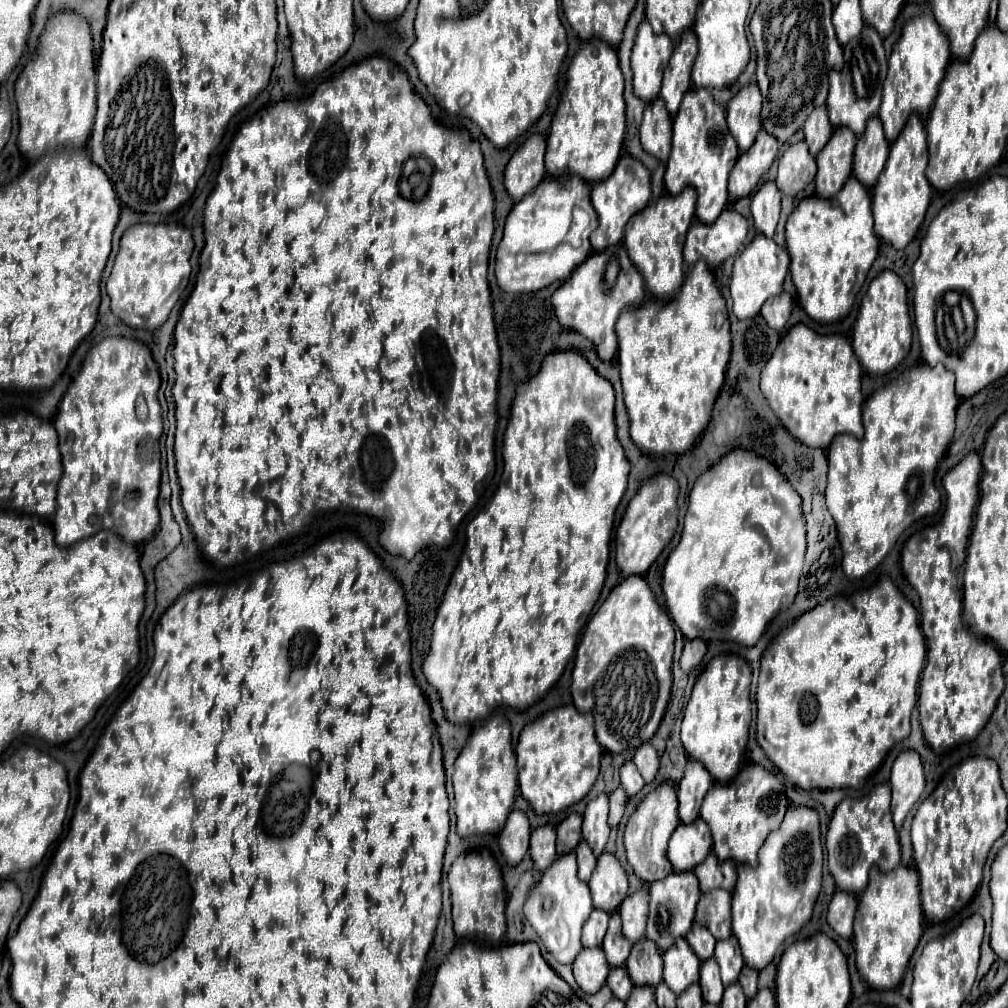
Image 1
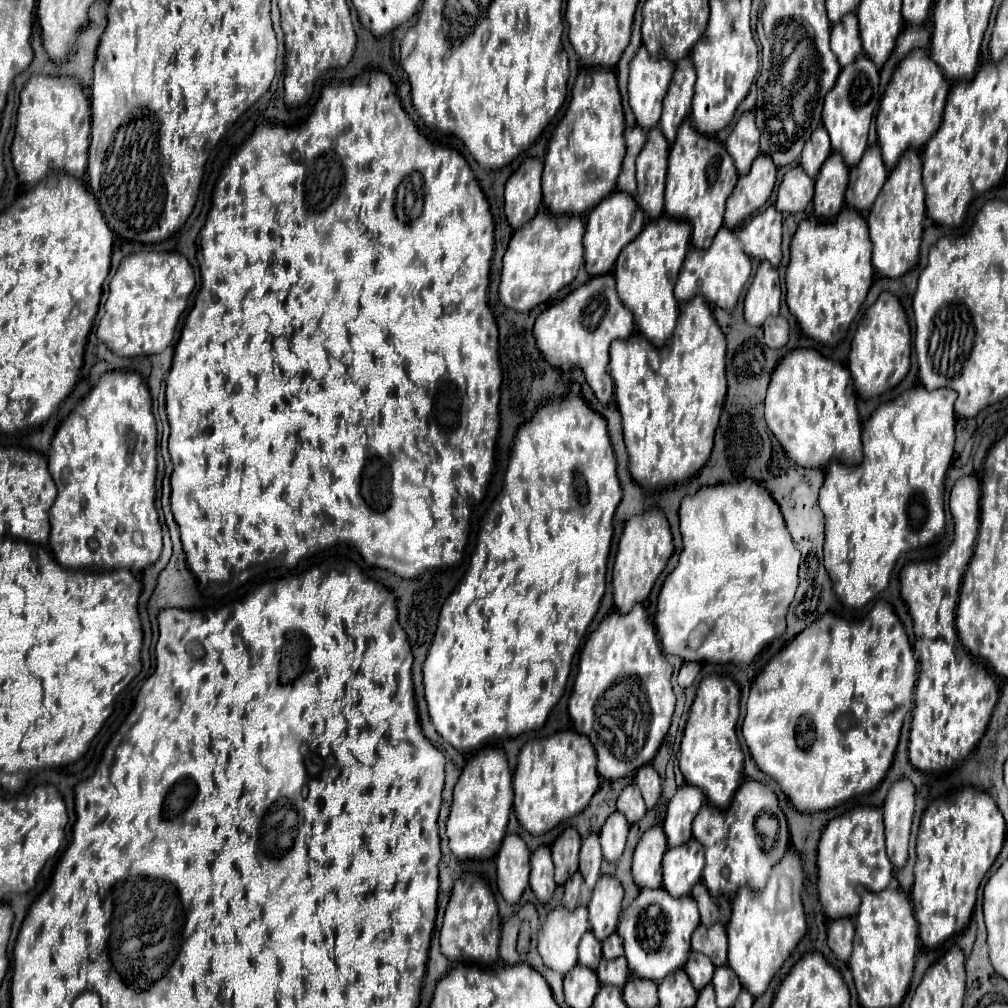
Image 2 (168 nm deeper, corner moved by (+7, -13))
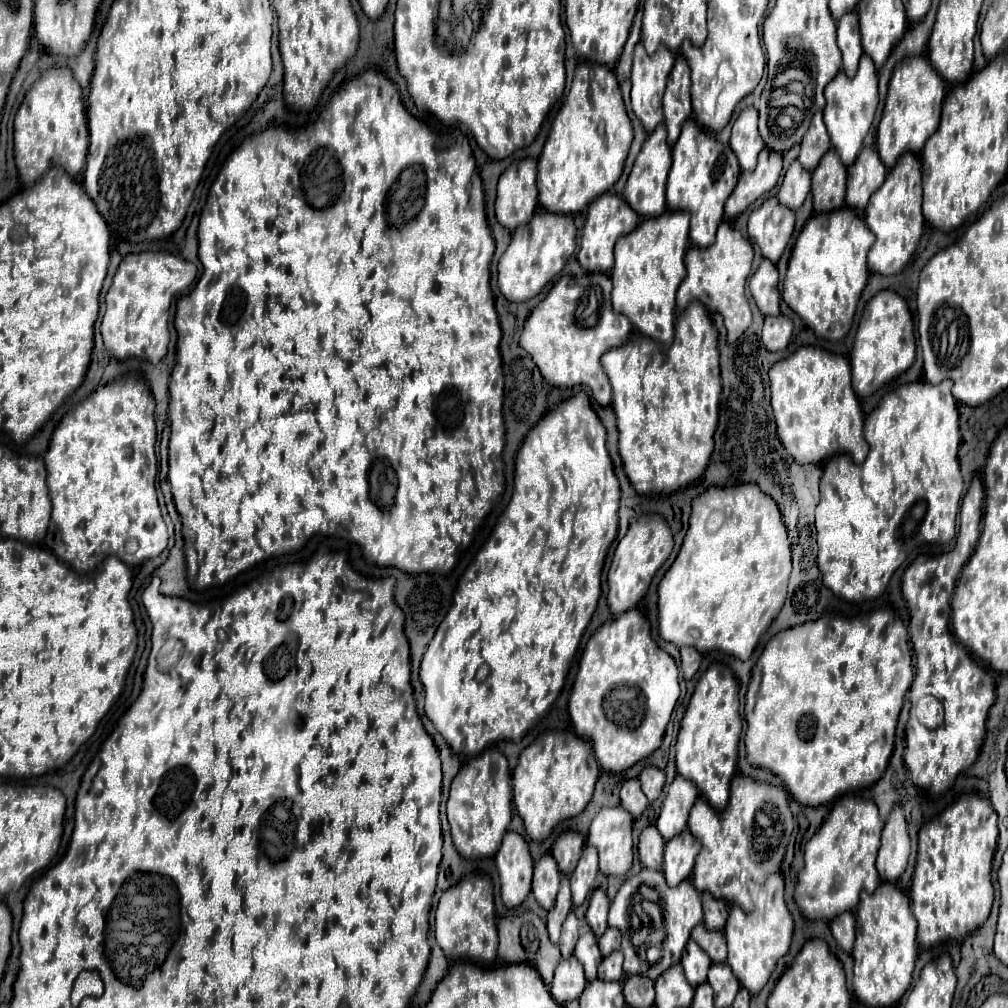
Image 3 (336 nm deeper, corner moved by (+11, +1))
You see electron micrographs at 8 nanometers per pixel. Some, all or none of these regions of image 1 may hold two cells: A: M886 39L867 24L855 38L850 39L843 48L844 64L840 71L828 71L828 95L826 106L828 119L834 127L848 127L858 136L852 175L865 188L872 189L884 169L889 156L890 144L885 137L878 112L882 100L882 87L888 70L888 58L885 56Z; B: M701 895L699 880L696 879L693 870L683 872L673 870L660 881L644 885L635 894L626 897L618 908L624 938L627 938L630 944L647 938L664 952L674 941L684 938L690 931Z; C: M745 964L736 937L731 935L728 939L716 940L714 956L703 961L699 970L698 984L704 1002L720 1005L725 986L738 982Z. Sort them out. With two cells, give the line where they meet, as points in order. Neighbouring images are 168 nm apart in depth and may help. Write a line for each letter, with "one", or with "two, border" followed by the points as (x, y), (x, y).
A: two, border (877, 115), (872, 116), (865, 123), (865, 128), (862, 132), (857, 135)
B: two, border (649, 885), (649, 905), (647, 907), (645, 925), (646, 937)
C: two, border (714, 956), (715, 962), (719, 967), (719, 976), (724, 986)

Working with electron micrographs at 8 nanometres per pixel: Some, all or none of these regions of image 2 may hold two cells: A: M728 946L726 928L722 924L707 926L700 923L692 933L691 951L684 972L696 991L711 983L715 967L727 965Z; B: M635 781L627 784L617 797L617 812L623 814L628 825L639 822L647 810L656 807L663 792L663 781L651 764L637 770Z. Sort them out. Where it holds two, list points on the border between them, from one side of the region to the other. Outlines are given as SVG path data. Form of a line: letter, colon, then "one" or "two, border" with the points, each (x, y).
A: two, border (691, 951), (703, 953), (715, 966)
B: two, border (635, 782), (641, 796), (647, 809)

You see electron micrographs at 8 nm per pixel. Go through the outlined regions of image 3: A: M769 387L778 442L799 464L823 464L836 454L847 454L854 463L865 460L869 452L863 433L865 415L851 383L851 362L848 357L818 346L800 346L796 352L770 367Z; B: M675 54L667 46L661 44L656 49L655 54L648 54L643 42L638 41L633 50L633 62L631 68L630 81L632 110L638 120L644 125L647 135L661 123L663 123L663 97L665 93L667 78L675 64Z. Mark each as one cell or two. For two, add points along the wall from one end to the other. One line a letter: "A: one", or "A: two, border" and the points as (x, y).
A: one
B: one

